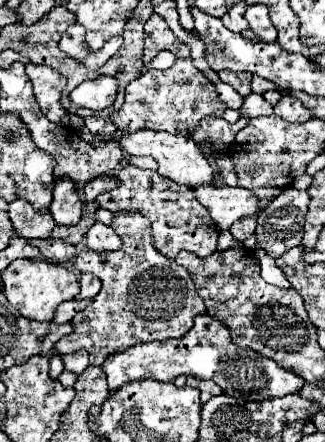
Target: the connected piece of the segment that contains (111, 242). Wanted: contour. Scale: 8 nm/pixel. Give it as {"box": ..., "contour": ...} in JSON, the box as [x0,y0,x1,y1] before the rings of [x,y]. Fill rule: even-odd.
{"box":[85,222,121,252],"contour":[[[97,222],[97,224],[89,230],[89,234],[87,234],[87,238],[85,238],[85,244],[87,244],[91,250],[95,250],[95,252],[111,252],[111,250],[119,250],[119,248],[121,248],[121,240],[119,240],[119,236],[113,232],[113,228],[111,228],[111,226],[105,226],[105,224],[101,224],[101,222]]]}

